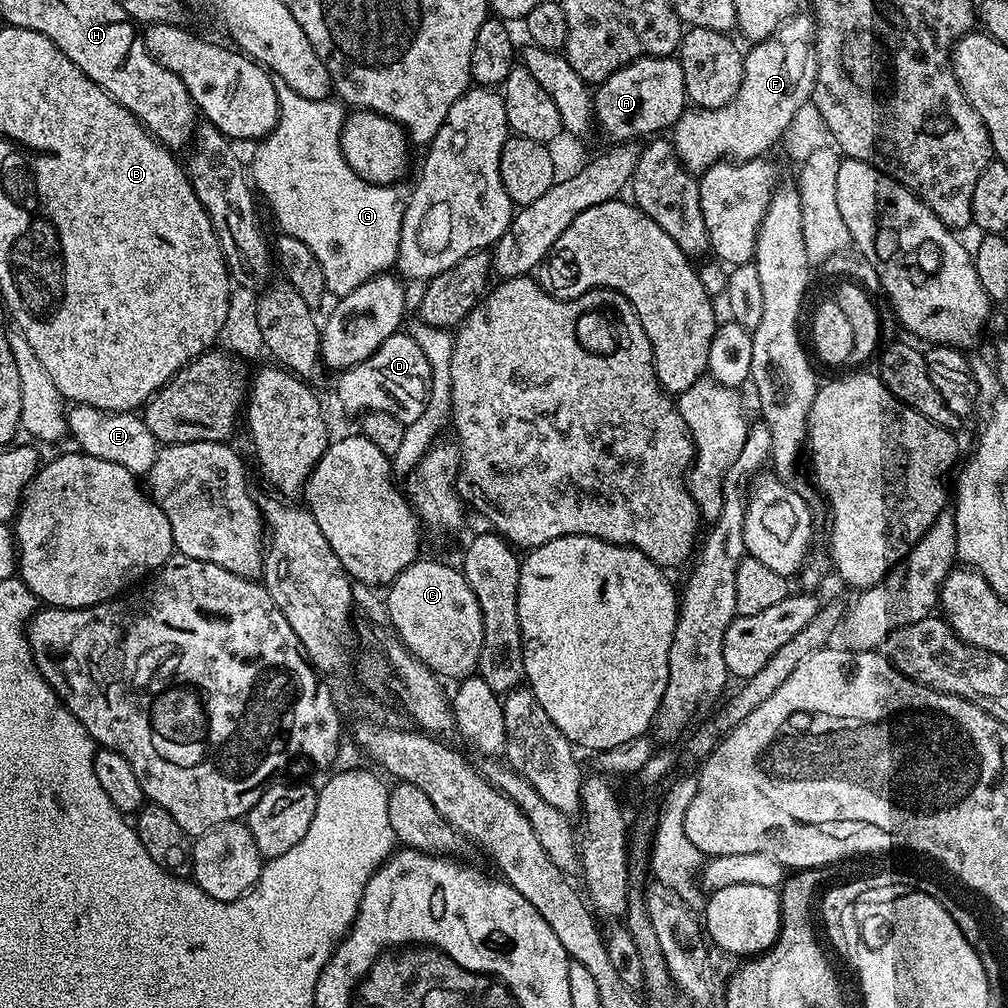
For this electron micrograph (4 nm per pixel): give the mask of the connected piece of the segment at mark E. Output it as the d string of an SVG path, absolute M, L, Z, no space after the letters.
M77 404L67 409L70 436L76 439L75 447L87 456L114 462L134 474L146 474L154 466L158 442L146 426L143 415L135 411L103 412L101 408Z

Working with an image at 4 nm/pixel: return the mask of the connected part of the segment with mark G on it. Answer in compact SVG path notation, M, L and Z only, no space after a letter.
M273 76L272 81L274 82L274 94L278 94L280 113L276 119L276 128L255 145L256 153L252 156L252 168L250 164L250 180L254 185L255 191L259 195L261 192L268 199L268 204L272 207L272 212L276 215L277 222L280 223L279 231L298 238L299 241L304 242L310 248L311 253L314 254L315 258L318 258L318 262L321 263L322 270L325 272L327 291L333 297L339 298L350 294L350 290L358 290L358 286L362 286L362 282L374 278L395 265L396 255L398 254L398 242L402 234L402 218L404 217L406 196L405 193L399 192L399 187L390 184L371 184L369 180L363 180L346 162L346 158L342 154L342 146L340 145L340 131L344 125L346 112L335 99L312 100L310 97L303 96L292 90L280 76Z

